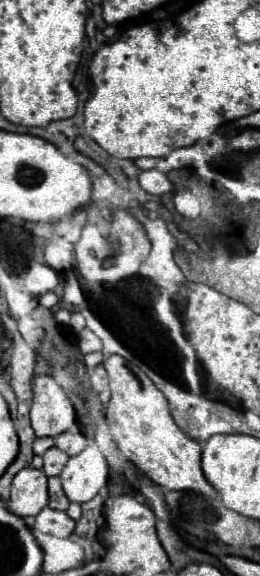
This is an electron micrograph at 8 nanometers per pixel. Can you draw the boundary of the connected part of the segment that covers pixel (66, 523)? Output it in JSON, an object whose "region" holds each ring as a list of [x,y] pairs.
{"region":[[[43,509],[37,515],[35,529],[43,531],[43,533],[49,533],[49,535],[55,535],[55,537],[69,537],[75,531],[75,521],[65,511]]]}

